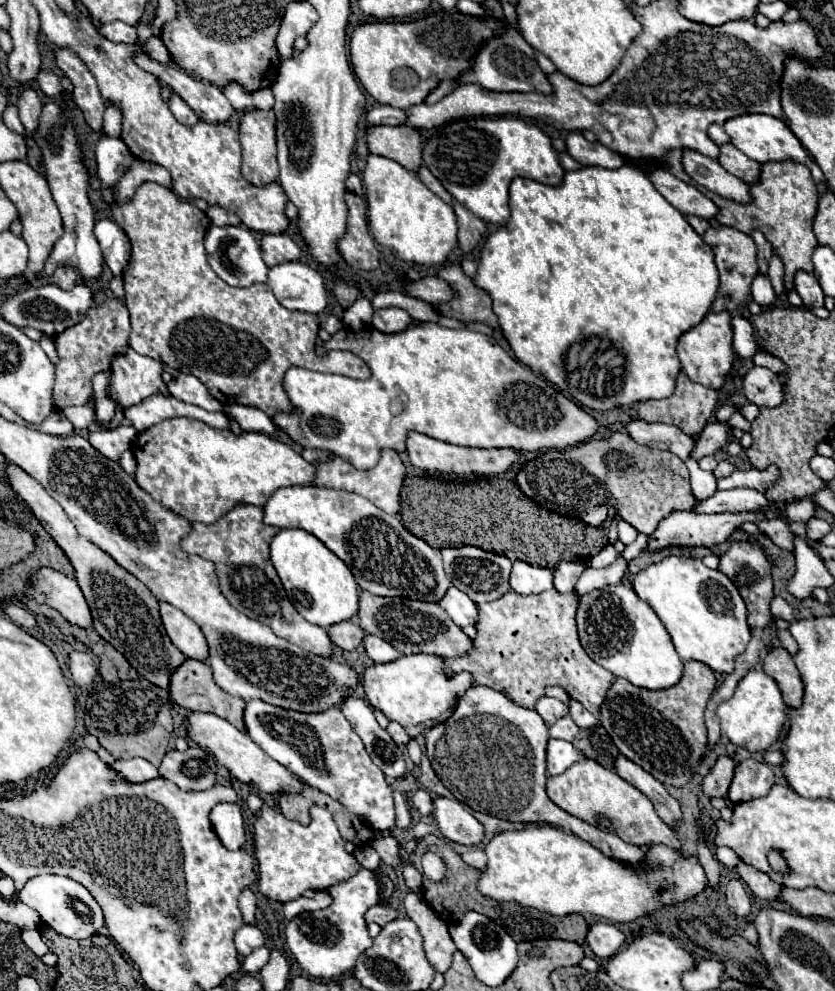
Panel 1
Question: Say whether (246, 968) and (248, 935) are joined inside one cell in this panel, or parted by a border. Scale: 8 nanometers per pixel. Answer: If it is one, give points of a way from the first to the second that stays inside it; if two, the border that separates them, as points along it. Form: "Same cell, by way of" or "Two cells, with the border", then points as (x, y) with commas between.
Two cells, with the border (241, 958), (249, 956), (249, 954), (252, 954), (256, 949), (262, 948), (265, 944), (267, 944)

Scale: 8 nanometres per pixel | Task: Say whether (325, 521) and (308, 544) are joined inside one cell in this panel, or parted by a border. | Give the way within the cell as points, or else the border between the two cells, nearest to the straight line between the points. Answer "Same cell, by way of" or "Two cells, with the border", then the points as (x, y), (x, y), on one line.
Two cells, with the border (280, 529), (298, 528), (316, 536), (337, 558), (340, 558), (347, 565), (347, 568), (351, 570), (351, 574), (355, 577), (360, 590)

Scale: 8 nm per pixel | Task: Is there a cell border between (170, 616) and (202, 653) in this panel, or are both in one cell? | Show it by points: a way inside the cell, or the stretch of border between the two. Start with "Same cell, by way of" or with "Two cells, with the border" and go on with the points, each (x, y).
Same cell, by way of (197, 640)

